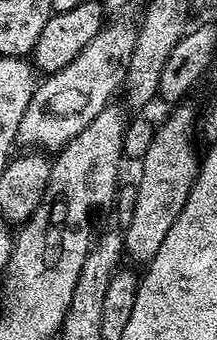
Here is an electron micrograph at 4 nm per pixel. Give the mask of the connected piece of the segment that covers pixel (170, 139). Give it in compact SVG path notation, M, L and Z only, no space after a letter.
M179 104L162 123L158 123L153 144L149 144L149 152L141 159L143 166L139 170L136 185L136 204L133 207L132 222L122 231L121 241L128 259L146 264L157 256L157 248L161 248L161 240L169 236L169 228L173 228L173 220L181 216L181 208L185 208L185 200L189 200L189 192L199 174L201 161L200 151L195 151L197 142L197 114L188 104Z

